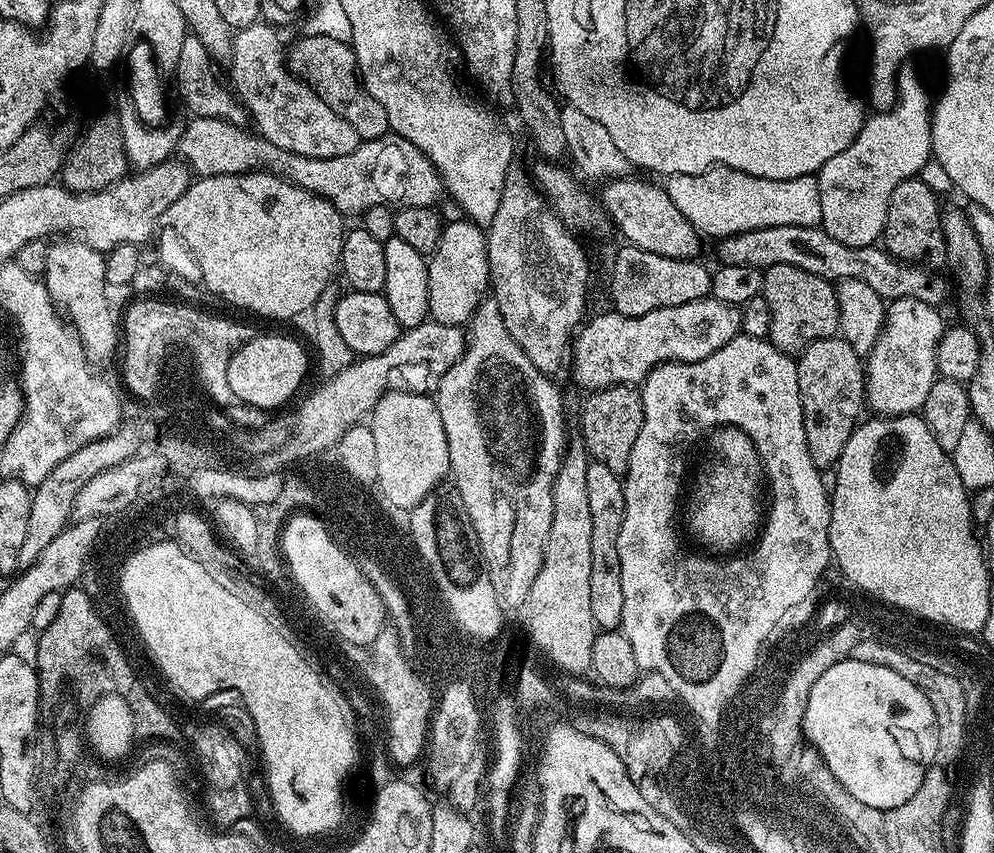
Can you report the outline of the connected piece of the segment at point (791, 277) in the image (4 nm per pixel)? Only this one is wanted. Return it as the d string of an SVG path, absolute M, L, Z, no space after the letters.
M770 266L763 269L766 306L770 306L770 330L767 339L779 352L799 354L822 338L840 331L840 311L833 281L806 274L798 266Z

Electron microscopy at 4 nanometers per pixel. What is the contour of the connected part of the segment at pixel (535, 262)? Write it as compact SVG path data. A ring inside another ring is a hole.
M513 162L508 167L502 202L498 202L498 214L494 214L491 224L487 225L486 235L490 292L498 302L498 310L506 330L510 330L510 338L518 342L526 358L530 358L530 362L534 362L540 372L556 374L560 363L563 360L565 363L574 333L585 319L584 307L588 304L588 283L592 280L592 268L588 265L583 246L572 237L575 236L573 229L556 215L533 177L520 162Z

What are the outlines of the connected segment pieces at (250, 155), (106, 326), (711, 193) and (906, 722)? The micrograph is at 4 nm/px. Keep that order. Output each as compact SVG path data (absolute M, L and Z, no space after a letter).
M198 116L184 124L184 133L180 139L178 156L197 177L202 176L237 176L243 172L269 172L318 198L326 198L345 217L359 217L370 206L386 205L391 208L427 208L436 205L438 198L443 197L444 187L436 168L424 154L408 139L389 132L376 139L360 143L350 154L338 158L310 158L282 150L274 146L266 137L239 124L231 124L216 116Z
M60 238L50 247L50 258L46 258L46 270L42 277L50 298L76 331L84 352L92 362L108 360L115 352L117 355L122 344L122 328L108 301L110 289L106 282L104 257L105 253L86 246L80 240Z
M717 166L693 176L690 174L669 176L666 180L666 187L670 202L674 202L674 206L678 206L680 213L696 227L697 232L705 237L723 238L739 232L757 232L766 226L817 226L820 224L822 202L818 194L816 176L771 180L751 176L742 170Z
M849 658L830 666L811 684L803 739L819 752L834 778L866 806L887 810L910 802L939 750L930 699L894 670Z

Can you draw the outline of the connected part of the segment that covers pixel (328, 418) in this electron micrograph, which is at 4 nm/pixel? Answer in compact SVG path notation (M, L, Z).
M427 319L424 323L413 328L401 331L400 337L393 342L382 354L377 356L366 356L355 359L349 368L331 375L324 385L317 392L312 392L305 399L303 398L300 407L304 410L304 416L300 414L300 428L298 430L298 448L309 458L315 457L316 452L324 452L335 449L341 438L347 434L355 424L361 423L374 409L384 393L397 389L403 385L409 392L422 392L425 394L435 393L436 387L440 384L440 379L464 357L466 351L466 332L461 325L443 324L434 319Z

